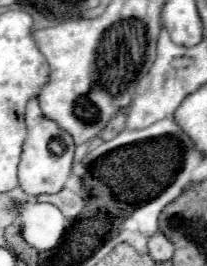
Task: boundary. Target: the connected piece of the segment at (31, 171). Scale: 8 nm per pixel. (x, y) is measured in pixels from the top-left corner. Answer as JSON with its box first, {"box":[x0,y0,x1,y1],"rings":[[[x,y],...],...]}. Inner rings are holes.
{"box":[19,99,75,195],"rings":[[[37,99],[29,101],[25,121],[27,121],[27,139],[25,139],[23,155],[19,163],[19,185],[27,195],[57,193],[59,189],[63,189],[65,181],[69,179],[75,143],[71,135],[67,135],[67,131],[63,131],[55,121],[47,119],[41,113]]]}

